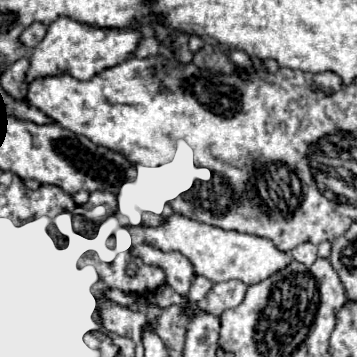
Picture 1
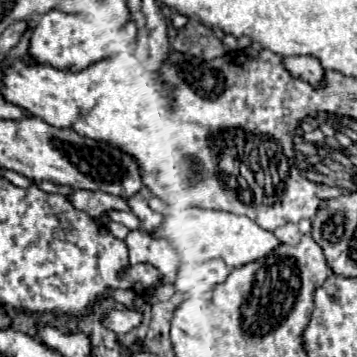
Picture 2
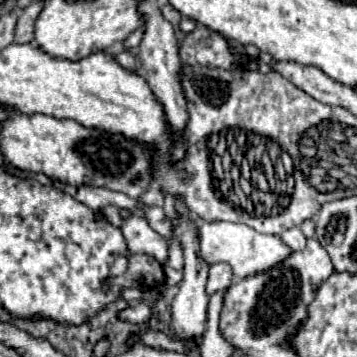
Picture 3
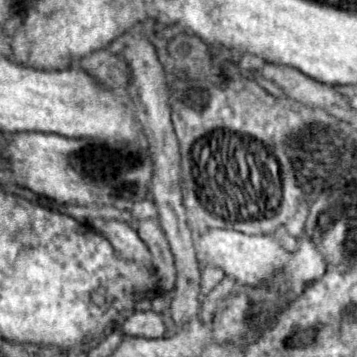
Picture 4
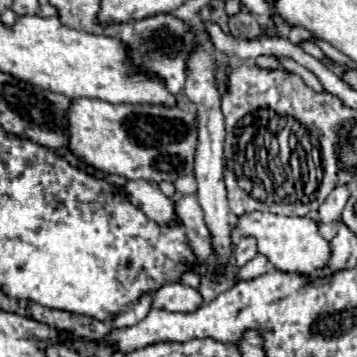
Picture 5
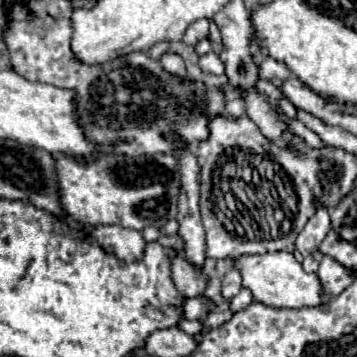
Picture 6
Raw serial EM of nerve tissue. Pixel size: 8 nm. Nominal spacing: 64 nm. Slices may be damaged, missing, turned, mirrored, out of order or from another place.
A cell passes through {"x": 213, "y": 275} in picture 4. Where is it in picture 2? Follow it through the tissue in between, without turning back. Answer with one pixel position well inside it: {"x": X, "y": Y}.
{"x": 209, "y": 274}

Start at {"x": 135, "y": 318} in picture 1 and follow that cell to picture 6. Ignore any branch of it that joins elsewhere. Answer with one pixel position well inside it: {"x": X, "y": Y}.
{"x": 166, "y": 345}

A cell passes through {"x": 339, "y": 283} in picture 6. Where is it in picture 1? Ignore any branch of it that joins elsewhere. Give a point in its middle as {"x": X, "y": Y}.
{"x": 293, "y": 313}

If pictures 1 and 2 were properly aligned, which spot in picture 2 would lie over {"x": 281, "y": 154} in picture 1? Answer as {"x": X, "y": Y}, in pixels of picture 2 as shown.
{"x": 262, "y": 135}

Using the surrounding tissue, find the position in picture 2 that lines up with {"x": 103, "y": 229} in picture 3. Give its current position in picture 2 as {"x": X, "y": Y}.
{"x": 106, "y": 236}

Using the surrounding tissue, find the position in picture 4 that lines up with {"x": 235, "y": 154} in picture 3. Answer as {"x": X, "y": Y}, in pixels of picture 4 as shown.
{"x": 219, "y": 159}

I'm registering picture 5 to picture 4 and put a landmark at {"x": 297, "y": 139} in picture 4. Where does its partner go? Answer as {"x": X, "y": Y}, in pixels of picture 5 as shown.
{"x": 341, "y": 127}

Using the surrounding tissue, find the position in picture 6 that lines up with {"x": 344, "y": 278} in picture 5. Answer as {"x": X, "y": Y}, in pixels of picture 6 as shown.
{"x": 328, "y": 310}

